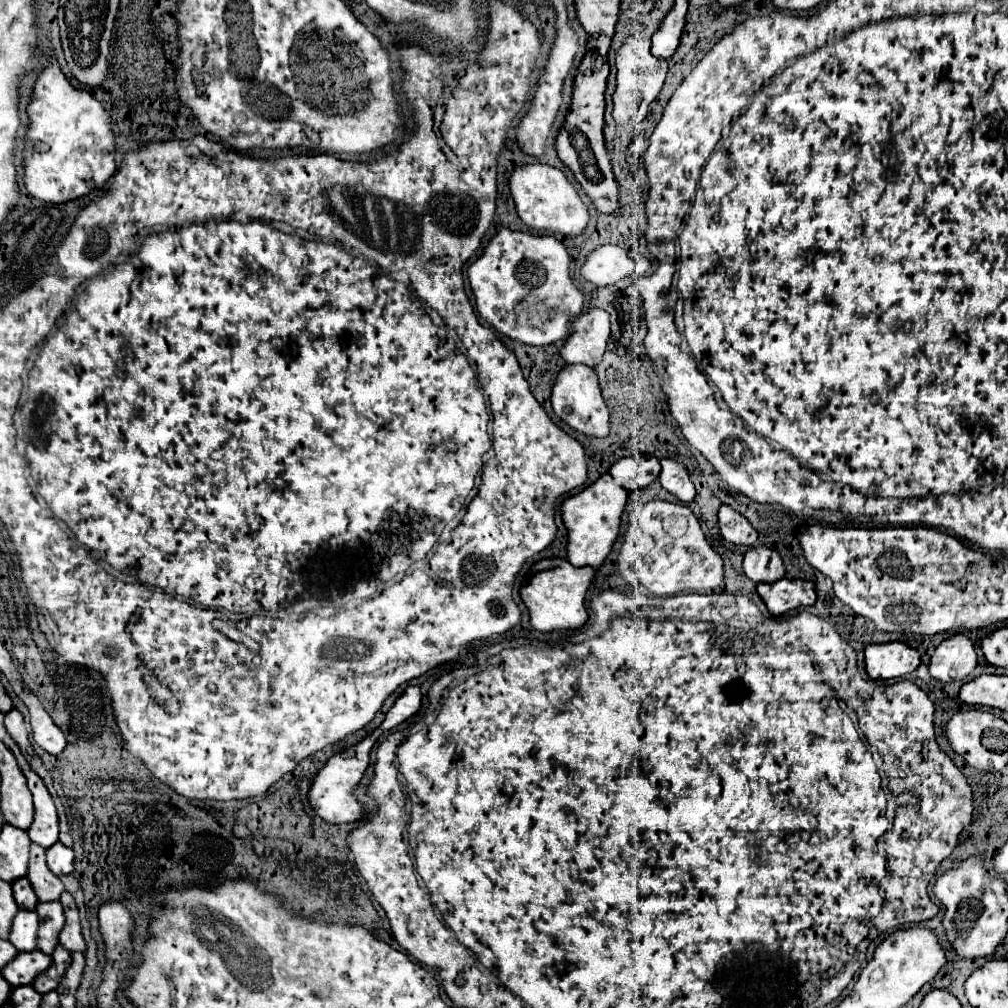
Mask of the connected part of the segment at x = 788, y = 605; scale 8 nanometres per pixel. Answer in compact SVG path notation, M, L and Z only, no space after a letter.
M783 577L777 583L761 583L757 585L757 593L773 617L779 617L791 609L815 603L813 583L803 579Z

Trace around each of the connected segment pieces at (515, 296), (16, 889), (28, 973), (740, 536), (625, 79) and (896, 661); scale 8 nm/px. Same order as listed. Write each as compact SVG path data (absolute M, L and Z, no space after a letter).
M501 227L469 269L469 285L479 315L499 333L527 345L549 345L567 335L569 321L583 309L583 295L569 277L569 255L551 235L531 235Z
M27 877L23 879L17 879L15 883L11 883L13 887L13 895L15 895L15 901L19 905L19 909L27 909L27 911L33 911L35 905L37 905L37 895L33 895L33 889L31 889L31 883Z
M41 951L17 953L17 959L13 959L13 963L9 963L9 965L5 965L5 969L1 969L1 975L13 987L31 985L33 979L41 971L45 971L51 963L53 963L51 957L45 955L45 953L41 953Z
M721 505L719 509L719 529L723 539L733 545L751 547L757 541L757 531L751 527L751 523L729 505Z
M629 35L623 41L623 45L617 49L615 65L617 65L617 89L613 93L613 103L615 103L613 119L619 125L641 123L647 117L651 101L659 95L663 87L663 81L667 75L667 61L651 55L651 41Z
M893 641L865 647L865 669L871 679L895 679L913 673L917 667L919 653L905 643Z

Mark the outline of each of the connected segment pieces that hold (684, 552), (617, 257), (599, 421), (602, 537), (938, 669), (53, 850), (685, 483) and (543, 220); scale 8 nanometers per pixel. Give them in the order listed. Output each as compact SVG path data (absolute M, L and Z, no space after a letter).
M655 499L645 503L639 513L631 515L631 523L619 549L617 569L625 577L625 567L631 565L639 583L651 595L679 595L723 585L723 559L707 543L691 509L681 503Z
M601 245L587 255L587 261L581 267L581 275L597 285L613 285L623 277L635 273L633 259L619 245Z
M567 365L557 373L557 381L551 393L551 405L559 419L563 419L569 427L589 437L607 437L609 435L609 411L599 391L597 375L591 367L585 365Z
M601 475L595 483L585 487L581 493L567 497L561 503L561 517L567 527L567 561L575 567L593 567L599 569L619 533L621 513L627 503L627 491L617 487L611 475Z
M957 633L945 639L933 653L929 675L941 683L965 679L977 665L977 653L965 635Z
M53 843L53 847L49 847L45 851L47 857L47 865L55 875L67 875L73 873L73 849L65 847L63 843Z
M661 459L659 483L663 489L667 489L671 495L675 495L683 503L689 503L695 499L695 487L689 479L689 473L685 465L679 463L677 459Z
M541 163L519 165L513 169L513 173L509 177L509 189L511 189L511 197L515 201L517 215L529 229L563 233L563 235L579 235L585 229L585 225L589 223L587 207L579 199L575 187L555 167L541 165Z

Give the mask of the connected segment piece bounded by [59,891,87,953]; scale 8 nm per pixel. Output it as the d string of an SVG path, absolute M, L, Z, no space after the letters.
M63 891L61 893L61 899L59 903L63 905L63 911L65 911L65 927L61 929L61 935L59 935L59 945L63 945L67 951L85 951L85 941L81 937L81 925L79 925L79 911L77 911L77 905L73 901L73 897Z

